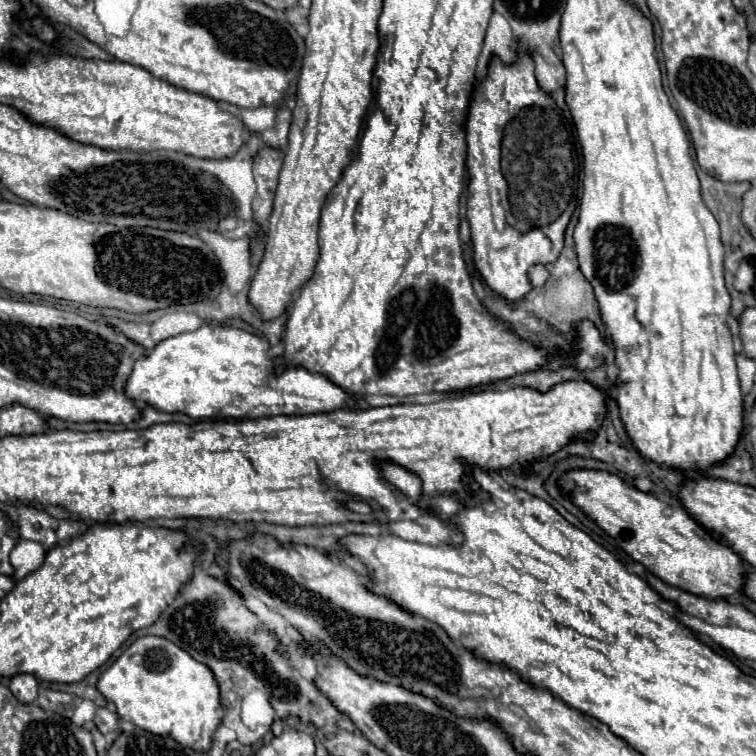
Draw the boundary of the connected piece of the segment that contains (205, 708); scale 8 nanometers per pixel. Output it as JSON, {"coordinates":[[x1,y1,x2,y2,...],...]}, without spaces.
{"coordinates":[[143,636,125,648,99,676,97,690,107,702,115,704,119,718,133,722,151,734,171,736,197,752,209,752,211,736,223,718,219,686,215,684,211,670,161,636]]}

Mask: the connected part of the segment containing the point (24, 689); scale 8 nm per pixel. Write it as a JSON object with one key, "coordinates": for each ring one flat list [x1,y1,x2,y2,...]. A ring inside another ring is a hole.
{"coordinates":[[17,674,11,678,11,684,9,684,9,690,13,692,13,696,23,704,33,704,33,700,37,698,37,688,39,688,39,682,31,674]]}

